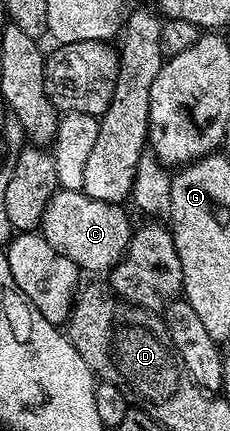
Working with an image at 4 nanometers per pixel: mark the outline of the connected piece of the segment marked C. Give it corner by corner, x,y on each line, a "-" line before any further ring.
56,190
40,218
39,234
44,236
60,255
70,257
81,272
104,271
116,266
132,244
134,223
128,220
125,208
85,195
83,191

